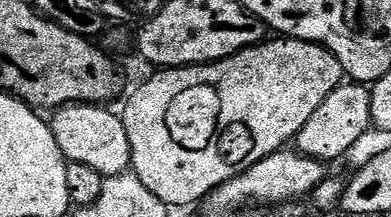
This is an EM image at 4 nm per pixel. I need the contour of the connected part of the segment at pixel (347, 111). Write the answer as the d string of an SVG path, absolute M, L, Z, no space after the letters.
M344 83L332 91L313 115L309 115L309 123L299 132L297 149L306 157L330 163L345 156L372 129L370 88L363 83Z

